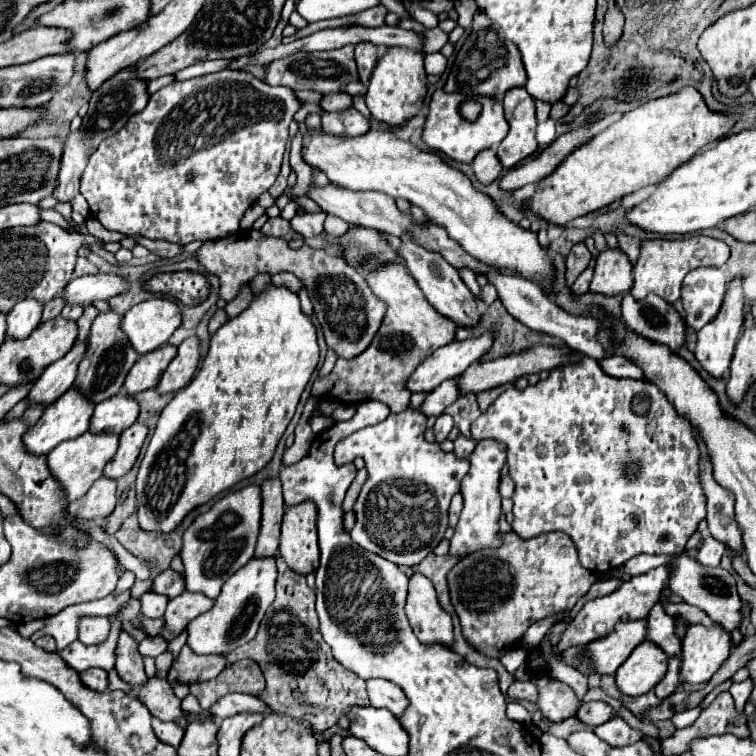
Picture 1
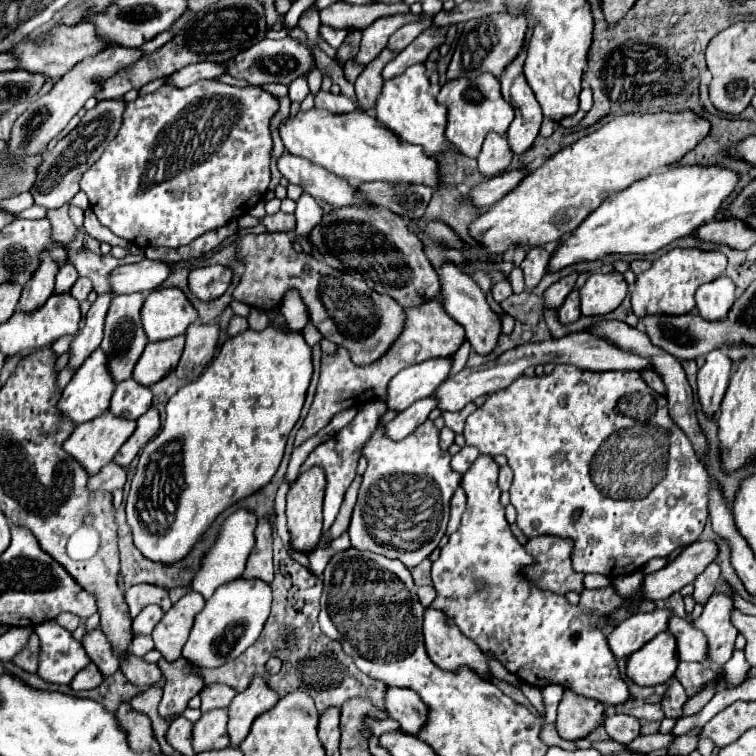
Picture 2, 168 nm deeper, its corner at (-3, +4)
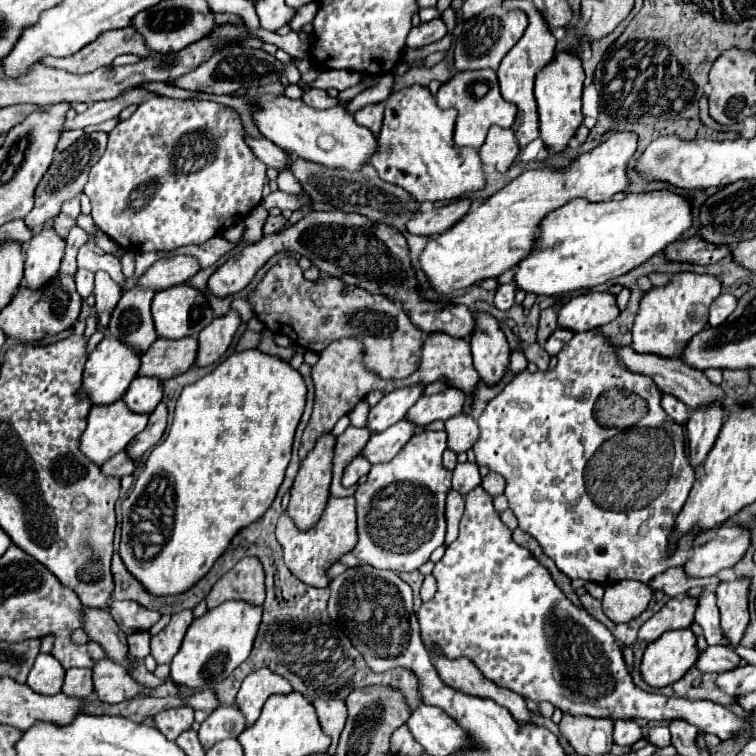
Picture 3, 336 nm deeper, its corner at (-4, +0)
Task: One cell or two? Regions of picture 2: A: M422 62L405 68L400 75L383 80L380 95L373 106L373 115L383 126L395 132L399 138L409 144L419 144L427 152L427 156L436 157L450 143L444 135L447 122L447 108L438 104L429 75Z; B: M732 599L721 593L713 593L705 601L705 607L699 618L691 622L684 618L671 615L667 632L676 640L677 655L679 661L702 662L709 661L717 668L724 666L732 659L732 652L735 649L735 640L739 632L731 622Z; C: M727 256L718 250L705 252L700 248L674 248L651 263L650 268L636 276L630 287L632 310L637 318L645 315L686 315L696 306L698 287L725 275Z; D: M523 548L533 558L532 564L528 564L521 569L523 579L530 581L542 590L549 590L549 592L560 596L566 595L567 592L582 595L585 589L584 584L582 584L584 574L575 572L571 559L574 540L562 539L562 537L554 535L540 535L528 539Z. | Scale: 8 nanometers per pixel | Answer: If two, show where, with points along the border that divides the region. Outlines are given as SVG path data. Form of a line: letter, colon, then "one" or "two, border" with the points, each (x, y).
A: one
B: two, border (690, 623), (702, 633), (706, 640), (706, 660)
C: one
D: one

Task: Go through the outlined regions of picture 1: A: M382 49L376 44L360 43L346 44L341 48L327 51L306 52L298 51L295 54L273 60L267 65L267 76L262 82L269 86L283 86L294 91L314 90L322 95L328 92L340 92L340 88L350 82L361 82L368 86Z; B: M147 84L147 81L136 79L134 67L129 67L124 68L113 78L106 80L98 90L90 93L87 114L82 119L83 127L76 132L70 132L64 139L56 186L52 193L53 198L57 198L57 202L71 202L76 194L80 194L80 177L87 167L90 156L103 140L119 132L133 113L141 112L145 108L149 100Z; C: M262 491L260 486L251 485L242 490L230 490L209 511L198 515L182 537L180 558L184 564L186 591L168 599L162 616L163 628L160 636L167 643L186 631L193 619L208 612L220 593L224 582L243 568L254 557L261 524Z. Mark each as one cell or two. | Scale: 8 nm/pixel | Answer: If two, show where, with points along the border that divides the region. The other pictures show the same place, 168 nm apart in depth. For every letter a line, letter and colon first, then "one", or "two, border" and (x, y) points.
A: two, border (355, 45), (353, 55), (358, 80)
B: one
C: two, border (186, 591), (199, 592), (213, 599)

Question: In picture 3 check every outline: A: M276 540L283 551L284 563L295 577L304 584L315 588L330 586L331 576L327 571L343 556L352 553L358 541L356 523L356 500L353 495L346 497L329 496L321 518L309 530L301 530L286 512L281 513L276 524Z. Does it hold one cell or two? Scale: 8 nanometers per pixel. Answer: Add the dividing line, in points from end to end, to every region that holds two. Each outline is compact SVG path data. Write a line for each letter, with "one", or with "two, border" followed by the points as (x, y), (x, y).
A: one

